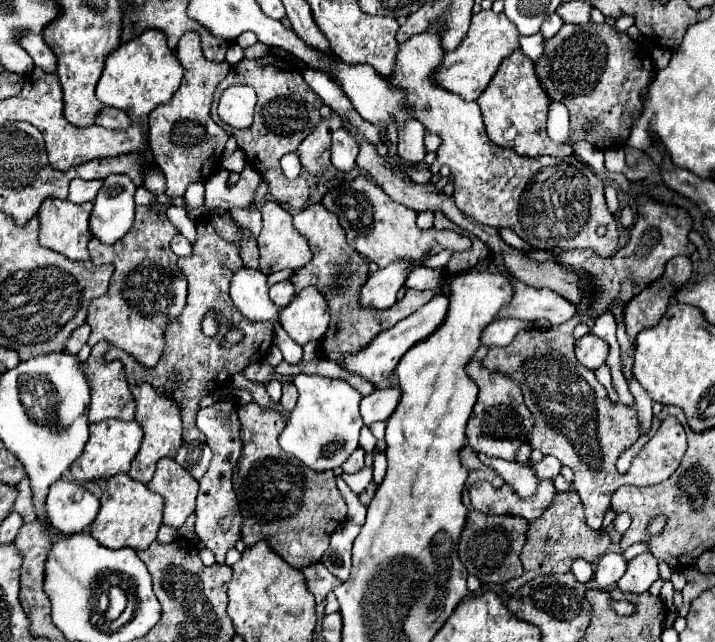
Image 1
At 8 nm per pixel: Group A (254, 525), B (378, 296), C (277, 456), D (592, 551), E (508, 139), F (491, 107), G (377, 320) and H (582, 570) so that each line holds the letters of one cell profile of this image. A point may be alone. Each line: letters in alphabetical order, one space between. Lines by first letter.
A C
B
D
E F
G
H

